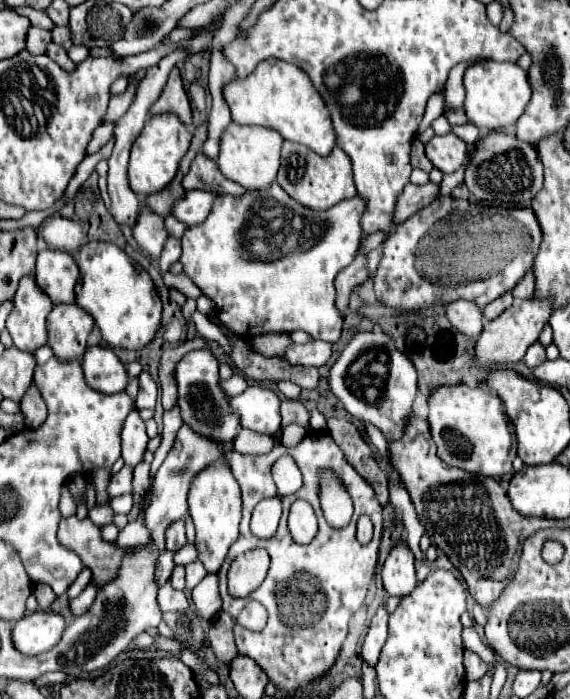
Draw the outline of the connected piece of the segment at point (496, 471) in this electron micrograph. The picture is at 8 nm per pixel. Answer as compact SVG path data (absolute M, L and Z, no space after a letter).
M452 385L450 389L436 389L428 397L428 423L432 439L438 447L438 457L468 473L502 477L512 471L512 423L506 417L504 403L482 387Z

